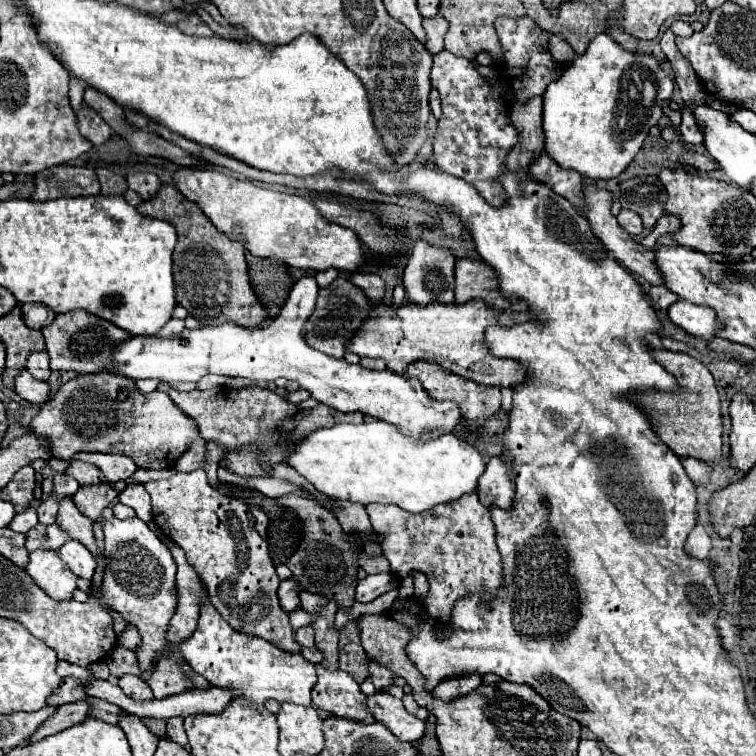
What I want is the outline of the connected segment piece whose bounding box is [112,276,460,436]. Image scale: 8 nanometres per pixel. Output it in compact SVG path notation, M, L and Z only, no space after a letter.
M304 276L292 286L292 292L290 292L286 304L282 306L280 314L274 318L274 322L268 328L248 330L248 328L236 326L232 322L226 322L222 326L202 326L198 330L184 328L184 332L180 332L178 336L172 336L172 338L130 336L130 340L126 340L124 344L118 346L116 364L112 366L112 370L128 376L132 380L154 378L160 382L198 382L206 374L244 376L244 378L256 380L256 382L268 382L268 380L274 382L278 378L286 378L286 380L298 382L300 388L304 388L312 394L312 398L316 398L318 402L322 402L330 408L336 408L340 412L362 412L366 416L374 416L378 420L398 426L404 434L410 434L410 436L418 436L420 432L430 432L432 436L436 436L436 434L452 432L456 428L456 424L460 420L458 406L454 402L432 400L418 380L404 378L402 374L394 374L390 370L382 370L382 372L368 370L368 368L362 368L360 364L348 364L346 360L338 360L338 358L332 358L320 350L310 348L306 344L304 336L300 334L300 328L314 312L316 298L318 298L318 284L316 284L314 276Z

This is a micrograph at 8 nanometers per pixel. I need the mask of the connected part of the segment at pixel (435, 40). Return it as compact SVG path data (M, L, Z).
M442 14L424 18L424 30L428 34L428 52L438 54L440 50L444 50L444 34L448 32L448 20Z

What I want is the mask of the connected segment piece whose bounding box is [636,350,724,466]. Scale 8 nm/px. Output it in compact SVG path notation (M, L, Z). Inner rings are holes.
M654 350L654 358L676 376L680 392L676 394L658 394L648 392L636 396L636 402L648 412L652 424L656 426L658 436L666 446L670 446L680 458L694 458L716 466L722 462L722 414L720 414L720 396L708 368L688 354Z

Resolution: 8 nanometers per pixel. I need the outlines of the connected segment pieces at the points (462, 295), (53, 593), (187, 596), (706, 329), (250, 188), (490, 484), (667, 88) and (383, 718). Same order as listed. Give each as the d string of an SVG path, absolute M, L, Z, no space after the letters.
M470 258L456 260L454 276L456 276L456 288L454 288L456 304L482 300L486 306L492 306L496 310L508 310L514 306L500 294L496 274L492 272L492 268L486 268L480 260L470 260Z
M34 550L30 552L30 562L26 566L28 576L54 600L72 600L76 586L76 574L70 572L56 552Z
M150 520L150 528L156 532L156 536L166 542L168 550L174 556L174 562L178 564L178 574L176 574L176 590L178 590L178 608L176 614L170 620L170 628L168 628L168 642L180 642L184 638L188 638L198 622L198 614L200 614L200 604L206 598L206 588L200 580L200 576L196 574L196 570L188 564L184 550L174 544L164 532L160 532L160 528L156 526L154 520Z
M680 300L668 308L668 318L694 338L712 340L716 336L716 312L708 306Z
M182 168L174 174L176 188L204 210L204 214L228 238L238 240L248 252L262 258L278 258L294 268L324 272L336 268L340 272L354 272L364 264L362 242L350 228L332 224L320 216L314 202L254 186L248 180L236 180L220 172Z
M500 456L490 458L484 476L478 480L478 498L484 506L498 506L508 510L514 502L514 486L510 476L510 466L502 462Z
M606 32L598 34L582 56L566 64L562 76L548 84L544 98L544 136L546 154L562 168L574 168L590 180L618 176L642 148L648 130L662 118L662 102L670 100L674 82L666 76L660 60L646 52L628 52L620 48Z
M388 692L368 696L368 710L380 724L390 728L390 732L404 742L418 742L420 736L424 736L426 724L418 716L406 712L402 700L390 696Z

